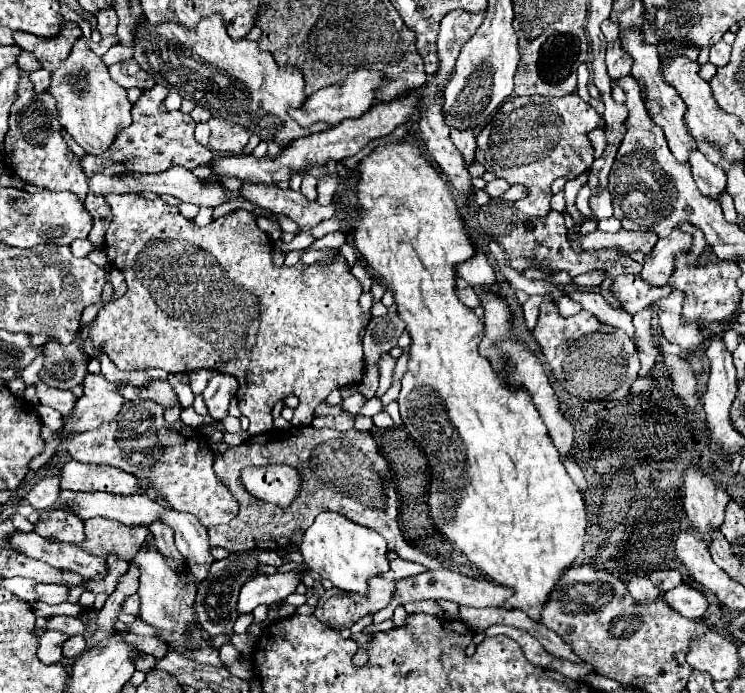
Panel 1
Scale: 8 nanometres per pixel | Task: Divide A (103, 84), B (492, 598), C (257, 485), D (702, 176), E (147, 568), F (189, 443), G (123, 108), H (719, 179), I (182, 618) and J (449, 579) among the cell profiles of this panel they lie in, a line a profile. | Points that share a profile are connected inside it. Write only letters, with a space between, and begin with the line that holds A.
A G
B J
C
D H
E I
F

